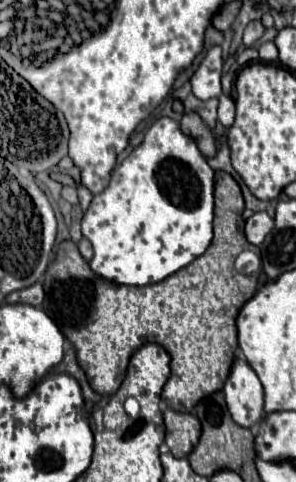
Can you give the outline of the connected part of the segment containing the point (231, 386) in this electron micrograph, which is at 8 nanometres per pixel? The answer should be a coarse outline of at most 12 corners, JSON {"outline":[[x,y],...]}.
{"outline":[[236,356],[224,382],[232,420],[252,428],[264,392],[250,364]]}

